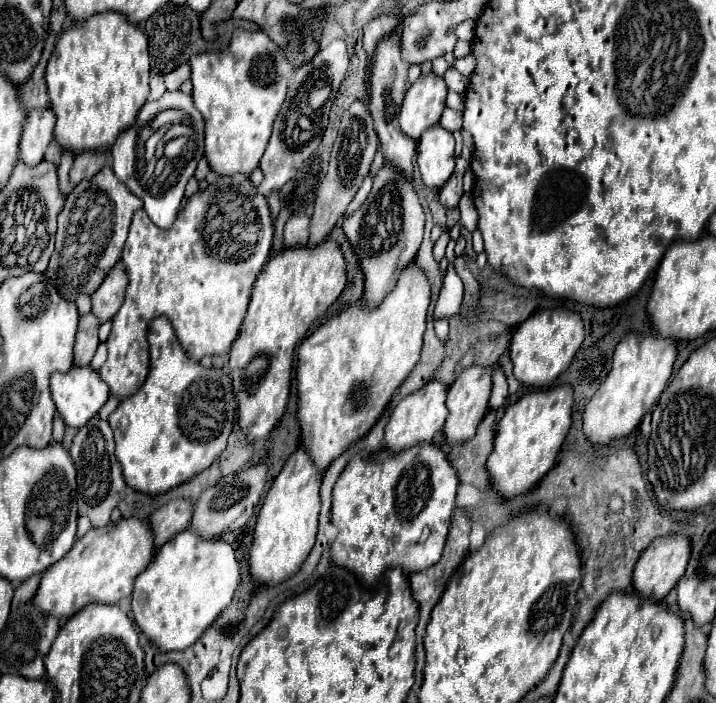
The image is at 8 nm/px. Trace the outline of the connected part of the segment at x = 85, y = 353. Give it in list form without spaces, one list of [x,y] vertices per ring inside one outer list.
[[[92,313],[80,317],[76,343],[74,343],[74,365],[76,367],[90,365],[96,353],[96,347],[98,347],[98,327],[100,323]]]

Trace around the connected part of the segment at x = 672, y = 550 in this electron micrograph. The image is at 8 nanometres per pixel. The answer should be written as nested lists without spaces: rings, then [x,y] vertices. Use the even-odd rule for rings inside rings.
[[[664,535],[654,539],[652,545],[640,555],[636,563],[634,579],[632,579],[636,593],[660,603],[676,587],[678,579],[684,575],[688,559],[690,559],[690,541],[684,535]]]

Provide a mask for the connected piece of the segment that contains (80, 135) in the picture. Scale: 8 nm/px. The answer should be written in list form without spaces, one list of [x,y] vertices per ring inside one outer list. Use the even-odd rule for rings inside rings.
[[[114,11],[92,15],[84,25],[72,25],[64,31],[54,47],[54,53],[46,67],[46,83],[50,95],[50,107],[56,113],[54,141],[68,151],[110,151],[112,143],[122,131],[136,121],[140,107],[146,103],[150,87],[150,57],[146,33],[130,25],[122,15]]]

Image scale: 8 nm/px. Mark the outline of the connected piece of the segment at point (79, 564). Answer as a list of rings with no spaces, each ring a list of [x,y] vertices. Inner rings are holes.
[[[120,519],[106,529],[90,529],[74,547],[48,571],[44,571],[40,587],[32,603],[46,615],[56,619],[72,617],[90,603],[118,603],[132,593],[136,575],[140,575],[154,557],[152,531],[140,519]]]

